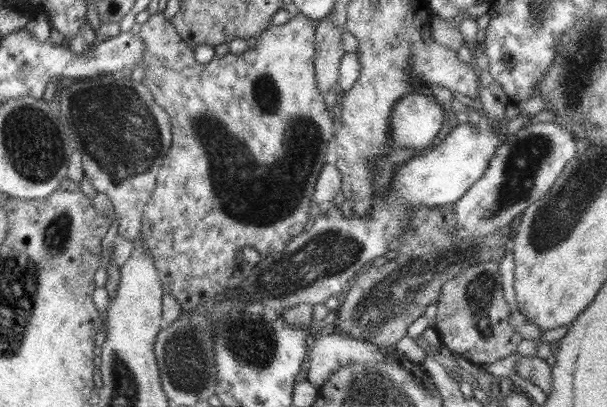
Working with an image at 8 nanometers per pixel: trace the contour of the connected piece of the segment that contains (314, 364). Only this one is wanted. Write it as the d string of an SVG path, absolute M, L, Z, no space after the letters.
M335 331L331 334L317 335L313 348L309 352L310 368L307 380L315 387L320 387L332 372L348 362L378 363L388 349L359 340L345 333Z

